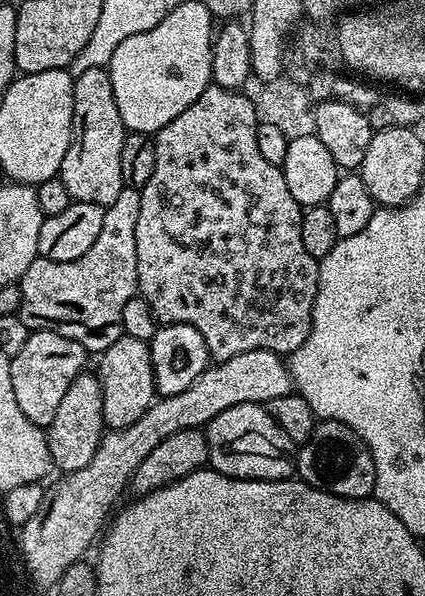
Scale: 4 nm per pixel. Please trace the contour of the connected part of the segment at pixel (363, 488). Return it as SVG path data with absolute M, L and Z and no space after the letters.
M321 420L308 441L299 446L296 454L296 473L299 480L315 489L325 489L339 497L355 501L371 498L376 491L376 468L366 443L346 423Z

